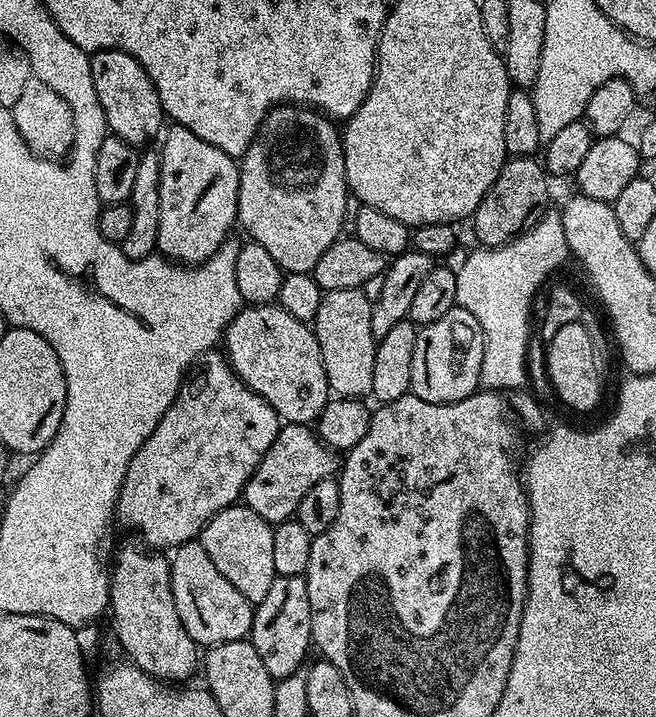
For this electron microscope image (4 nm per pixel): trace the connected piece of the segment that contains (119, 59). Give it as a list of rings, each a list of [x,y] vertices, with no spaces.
[[[117,48],[93,52],[90,59],[94,90],[104,111],[107,131],[133,146],[141,146],[151,136],[159,137],[166,124],[164,108],[160,104],[158,90],[143,66],[130,54],[120,52]]]

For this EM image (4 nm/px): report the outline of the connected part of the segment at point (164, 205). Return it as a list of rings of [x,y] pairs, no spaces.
[[[172,124],[163,133],[164,145],[158,148],[160,153],[160,217],[158,218],[158,238],[156,252],[159,255],[185,266],[203,264],[229,239],[228,232],[237,223],[238,182],[240,165],[230,154],[202,142],[194,130],[186,130],[180,124]]]

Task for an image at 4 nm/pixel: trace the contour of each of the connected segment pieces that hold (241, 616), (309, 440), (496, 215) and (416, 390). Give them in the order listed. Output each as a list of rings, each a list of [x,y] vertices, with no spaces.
[[[199,542],[180,544],[170,556],[170,582],[174,594],[174,606],[178,606],[178,618],[182,618],[182,626],[186,626],[186,634],[198,646],[211,646],[222,642],[243,640],[252,630],[253,604],[222,574],[218,574],[218,566],[210,562],[210,554]]]
[[[285,423],[281,427],[280,433],[274,438],[270,450],[266,450],[262,462],[256,467],[254,474],[246,482],[242,497],[243,507],[254,510],[254,514],[258,514],[267,524],[273,526],[293,519],[298,506],[302,502],[302,498],[306,494],[306,490],[310,490],[310,486],[316,485],[317,482],[322,482],[326,478],[332,478],[337,475],[338,456],[337,460],[336,456],[337,453],[335,451],[326,450],[324,441],[320,439],[319,435],[309,425]]]
[[[530,156],[505,159],[498,178],[494,178],[494,186],[486,190],[482,202],[470,217],[479,243],[486,248],[497,248],[517,240],[523,232],[529,232],[549,207],[548,183],[550,177],[539,159]]]
[[[452,308],[438,322],[423,325],[416,333],[414,362],[410,362],[411,395],[435,404],[449,404],[472,396],[481,387],[483,353],[484,335],[478,318],[465,308]]]

